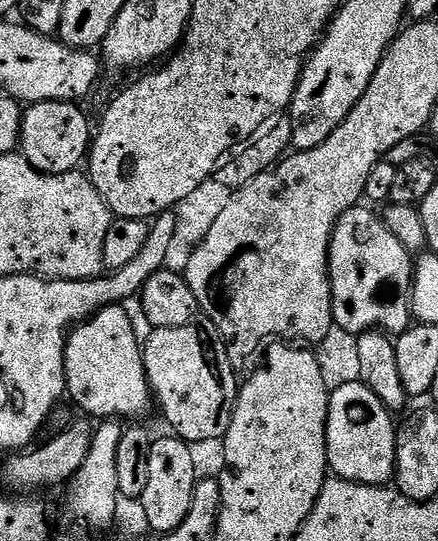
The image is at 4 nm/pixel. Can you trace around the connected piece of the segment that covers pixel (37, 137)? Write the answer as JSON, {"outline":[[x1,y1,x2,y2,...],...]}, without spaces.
{"outline":[[33,102,23,110,18,149,33,168,43,174,69,174,80,169,79,161,88,157,93,141,93,122,83,115,81,107,73,102]]}

